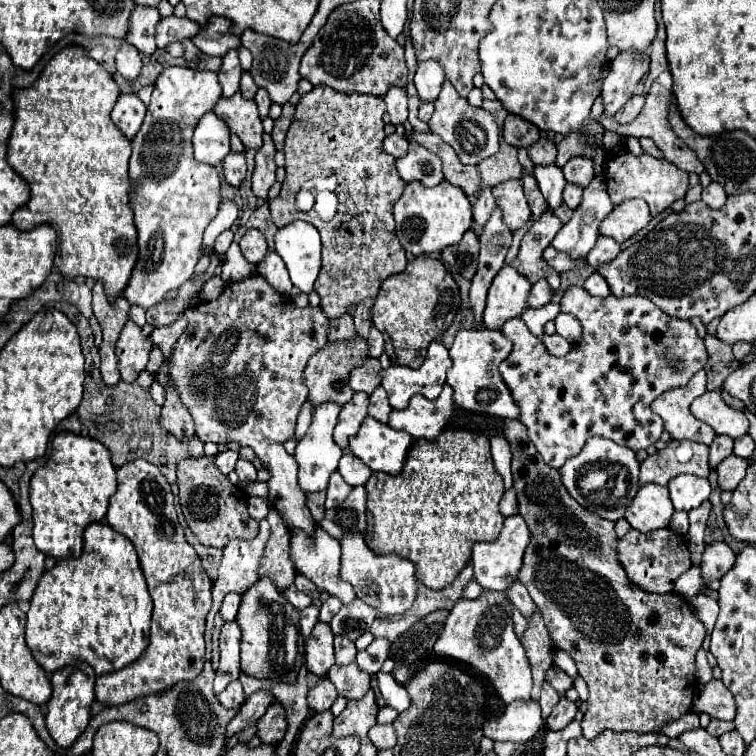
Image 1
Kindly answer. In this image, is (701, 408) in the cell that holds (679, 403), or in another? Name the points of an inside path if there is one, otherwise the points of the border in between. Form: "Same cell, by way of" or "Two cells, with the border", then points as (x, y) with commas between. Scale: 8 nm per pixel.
Two cells, with the border (706, 391), (706, 393), (703, 393), (703, 395), (697, 397), (691, 403), (690, 410), (697, 419), (710, 425), (716, 435)

